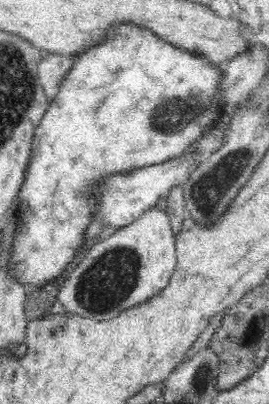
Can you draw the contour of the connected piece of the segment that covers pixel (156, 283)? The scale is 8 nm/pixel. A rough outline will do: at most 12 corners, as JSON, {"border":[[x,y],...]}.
{"border":[[147,209],[76,263],[57,299],[108,320],[168,287],[167,212]]}

